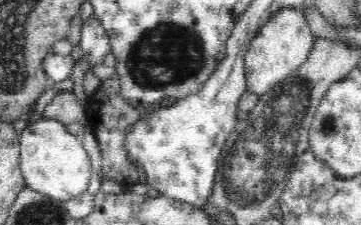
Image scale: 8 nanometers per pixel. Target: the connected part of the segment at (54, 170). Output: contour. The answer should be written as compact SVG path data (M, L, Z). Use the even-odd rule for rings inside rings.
M40 118L35 123L27 124L20 134L20 170L30 189L45 193L59 201L67 201L87 191L91 169L92 163L82 140L71 134L67 126L59 121Z

